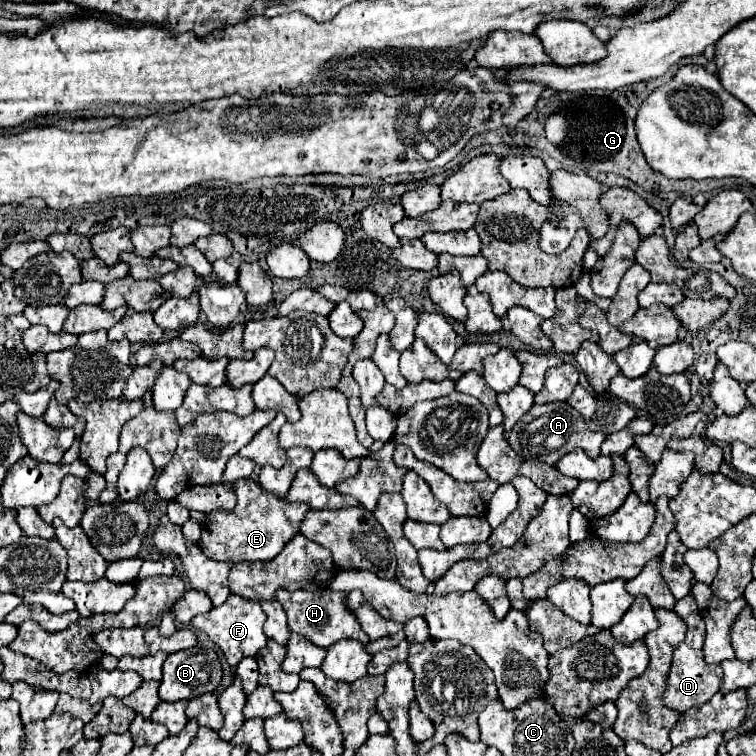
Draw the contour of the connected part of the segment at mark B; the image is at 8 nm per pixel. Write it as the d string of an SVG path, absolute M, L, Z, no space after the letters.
M192 647L186 651L178 651L168 655L168 659L164 661L164 677L160 681L160 699L162 701L180 701L180 699L194 699L200 697L204 693L210 693L218 687L222 679L222 665L220 659L216 655L216 651L212 649L204 649L204 647Z

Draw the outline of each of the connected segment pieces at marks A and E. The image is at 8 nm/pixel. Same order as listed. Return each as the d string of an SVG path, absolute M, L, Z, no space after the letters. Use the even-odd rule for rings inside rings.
M546 403L546 405L532 405L532 409L510 431L508 443L524 459L554 465L558 459L562 459L576 447L584 449L590 459L596 459L600 455L600 445L604 439L606 435L602 431L590 431L582 415L568 403Z
M238 479L234 483L238 503L232 511L214 511L210 519L202 523L202 551L214 561L270 561L274 559L284 545L298 533L298 527L308 513L306 503L286 503L270 491L262 491L254 479Z

